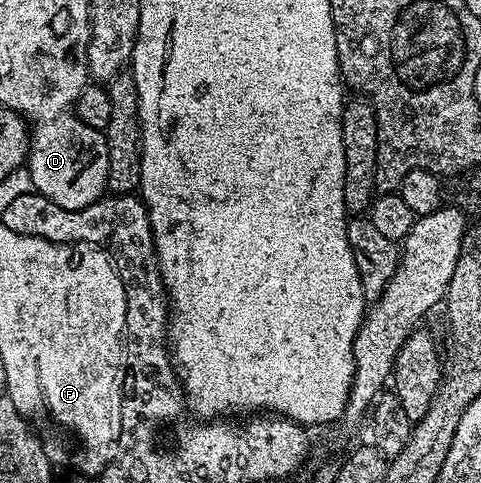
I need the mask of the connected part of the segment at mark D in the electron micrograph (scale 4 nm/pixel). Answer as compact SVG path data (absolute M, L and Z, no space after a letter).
M73 111L54 112L32 120L28 169L33 191L66 212L79 212L101 200L109 182L109 154L105 135L88 126Z

